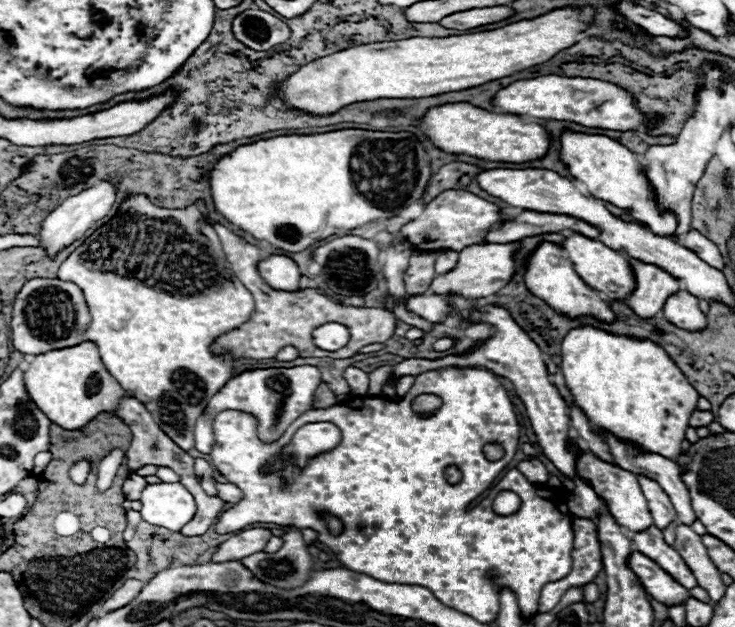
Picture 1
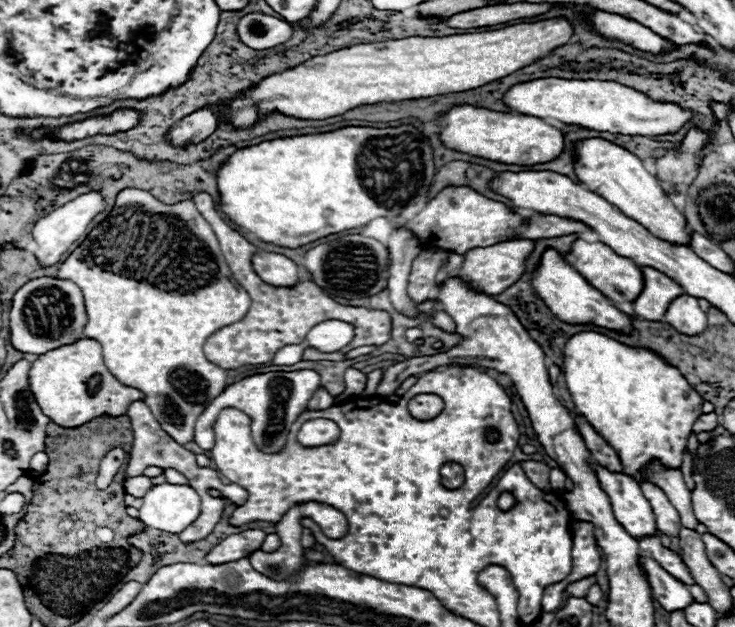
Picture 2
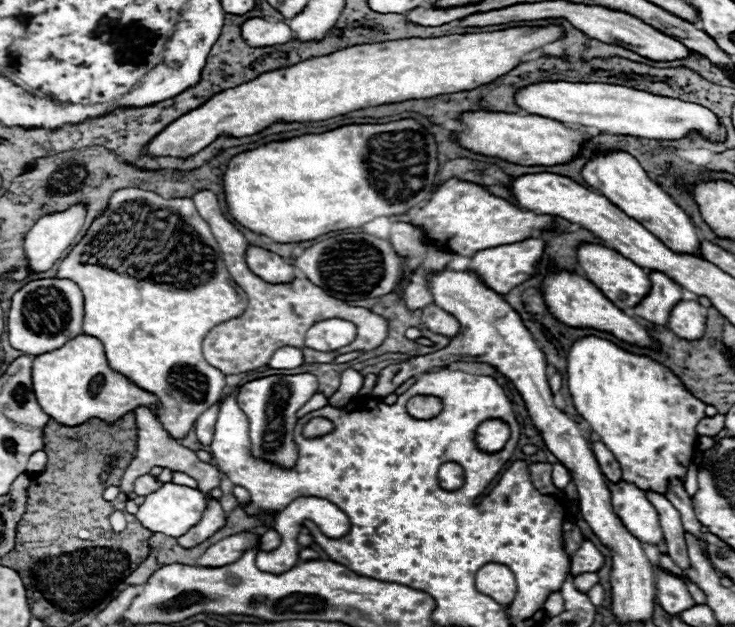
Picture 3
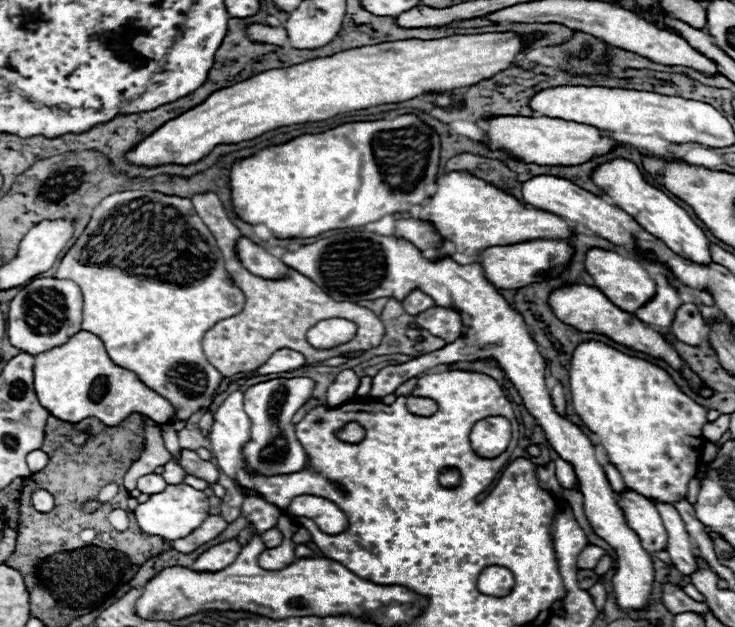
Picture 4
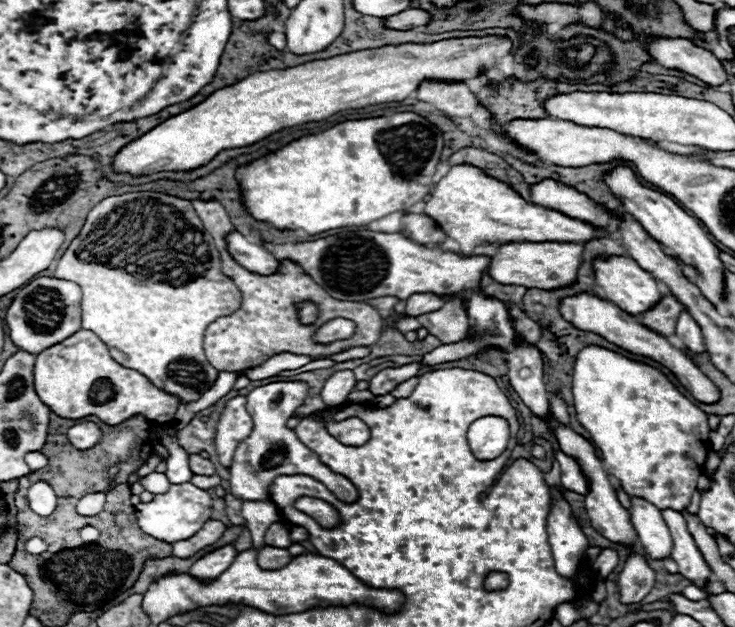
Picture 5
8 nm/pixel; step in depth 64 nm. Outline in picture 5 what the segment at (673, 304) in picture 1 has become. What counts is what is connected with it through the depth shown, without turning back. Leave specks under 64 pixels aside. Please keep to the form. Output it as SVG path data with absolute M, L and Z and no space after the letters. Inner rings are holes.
M686 310L680 314L678 318L678 326L676 326L676 336L684 342L684 346L692 352L692 354L702 354L704 352L704 338L702 338L702 330L696 324L696 320L686 314Z

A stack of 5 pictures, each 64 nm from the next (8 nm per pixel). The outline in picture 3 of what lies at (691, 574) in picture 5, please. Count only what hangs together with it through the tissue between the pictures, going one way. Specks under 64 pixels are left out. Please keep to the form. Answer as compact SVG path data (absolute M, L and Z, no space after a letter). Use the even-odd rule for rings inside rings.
M646 492L646 498L652 502L652 506L656 506L656 512L660 514L660 524L664 526L664 540L668 546L668 556L676 562L676 566L680 566L682 570L688 570L690 558L688 558L688 546L684 540L686 532L682 528L680 514L670 504L670 500L666 500L662 494Z

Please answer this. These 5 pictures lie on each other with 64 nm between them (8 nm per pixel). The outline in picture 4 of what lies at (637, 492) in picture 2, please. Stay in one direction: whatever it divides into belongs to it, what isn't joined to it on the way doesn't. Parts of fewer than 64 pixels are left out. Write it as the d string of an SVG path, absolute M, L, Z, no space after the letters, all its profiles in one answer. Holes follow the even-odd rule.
M626 490L622 496L616 494L616 502L622 506L626 522L632 530L636 530L644 550L662 552L668 544L668 534L662 524L662 518L656 510L656 504L648 498Z

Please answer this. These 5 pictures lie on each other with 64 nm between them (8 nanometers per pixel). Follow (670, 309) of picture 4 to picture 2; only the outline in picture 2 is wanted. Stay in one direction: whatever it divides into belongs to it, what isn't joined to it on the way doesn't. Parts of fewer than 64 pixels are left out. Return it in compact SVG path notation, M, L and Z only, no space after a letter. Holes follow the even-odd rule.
M642 268L644 274L644 292L634 300L634 314L652 320L652 322L662 322L670 302L678 296L684 294L684 290L672 282L666 274L660 274L658 270L652 268Z

